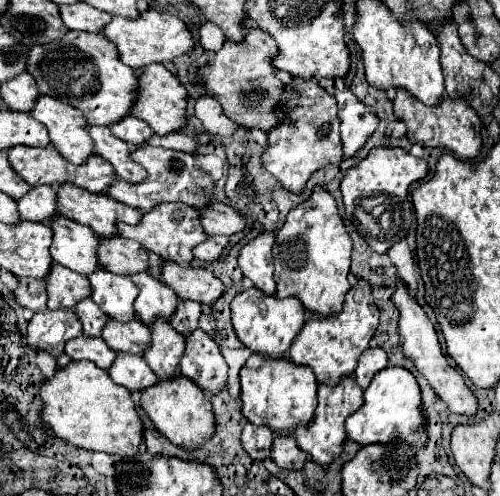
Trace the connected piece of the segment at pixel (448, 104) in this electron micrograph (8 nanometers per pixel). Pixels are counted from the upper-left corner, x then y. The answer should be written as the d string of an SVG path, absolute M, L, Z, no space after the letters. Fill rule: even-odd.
M396 91L394 115L406 123L406 137L410 143L418 143L424 147L442 147L452 151L460 159L474 159L482 151L482 137L480 137L482 121L476 115L476 111L472 111L472 107L464 103L464 99L450 101L448 97L444 97L440 107L424 107L424 103L420 103L418 99L412 99L412 95L404 91ZM418 127L432 129L432 135L414 135Z

